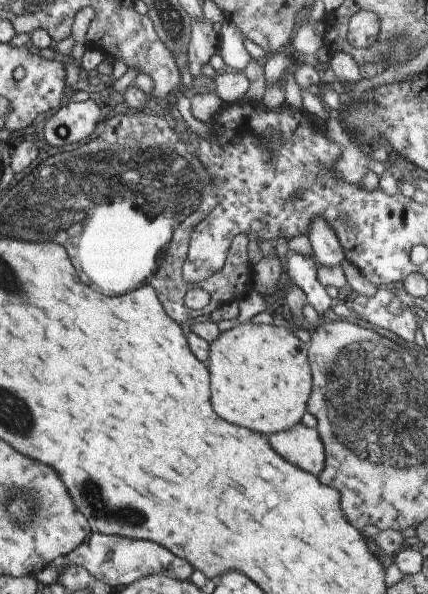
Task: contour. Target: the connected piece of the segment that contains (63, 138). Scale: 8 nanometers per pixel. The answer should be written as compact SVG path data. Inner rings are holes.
M92 99L67 103L52 115L44 127L44 140L49 146L60 147L86 139L99 121L101 109Z

